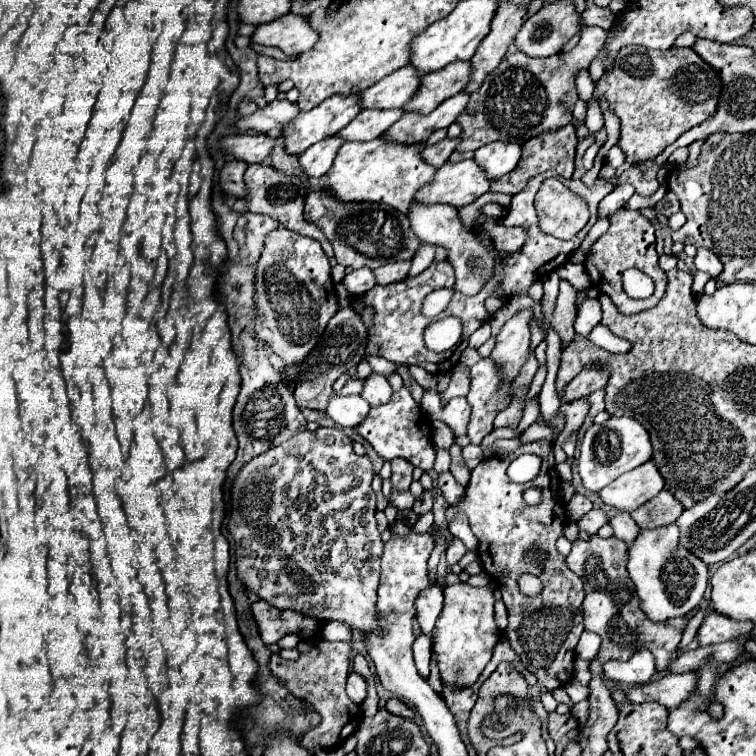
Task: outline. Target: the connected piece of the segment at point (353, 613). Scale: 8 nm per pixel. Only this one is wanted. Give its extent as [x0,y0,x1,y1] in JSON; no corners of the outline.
[228,428,382,632]

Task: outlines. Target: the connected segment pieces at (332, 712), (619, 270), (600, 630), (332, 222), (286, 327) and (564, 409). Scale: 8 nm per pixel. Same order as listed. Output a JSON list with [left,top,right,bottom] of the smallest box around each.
[[268,640,362,752],[586,208,668,314],[566,536,686,674],[304,188,422,270],[254,228,338,364],[554,398,590,450]]

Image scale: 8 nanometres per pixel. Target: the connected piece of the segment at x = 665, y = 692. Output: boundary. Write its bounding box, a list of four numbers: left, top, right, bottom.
[628,672,696,708]

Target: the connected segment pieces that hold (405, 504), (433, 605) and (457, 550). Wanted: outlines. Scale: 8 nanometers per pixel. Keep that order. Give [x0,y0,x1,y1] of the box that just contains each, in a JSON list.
[[390,490,416,510],[416,586,444,638],[446,538,468,566]]

